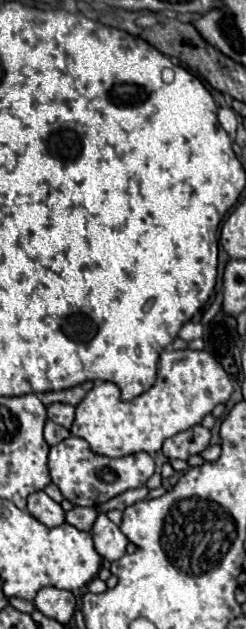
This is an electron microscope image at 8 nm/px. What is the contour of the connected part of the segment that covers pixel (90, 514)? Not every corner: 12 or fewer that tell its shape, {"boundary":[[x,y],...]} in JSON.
{"boundary":[[74,507],[66,523],[80,531],[90,531],[98,517],[94,507]]}

